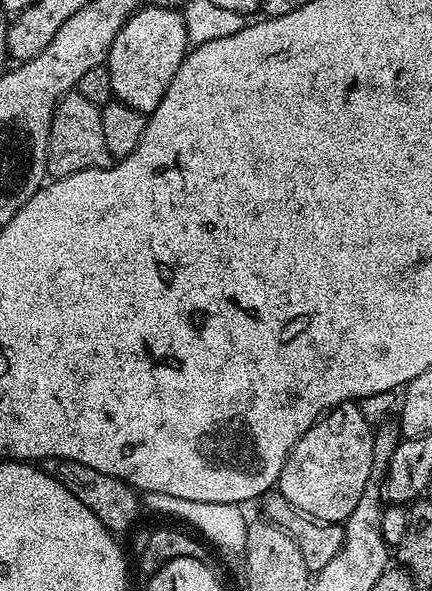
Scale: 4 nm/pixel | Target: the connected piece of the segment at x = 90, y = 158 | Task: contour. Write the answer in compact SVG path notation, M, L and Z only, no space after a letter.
M72 90L55 108L47 143L47 171L52 177L77 174L81 170L110 168L113 158L109 146L105 146L105 134L101 127L100 105L81 98L78 90Z

